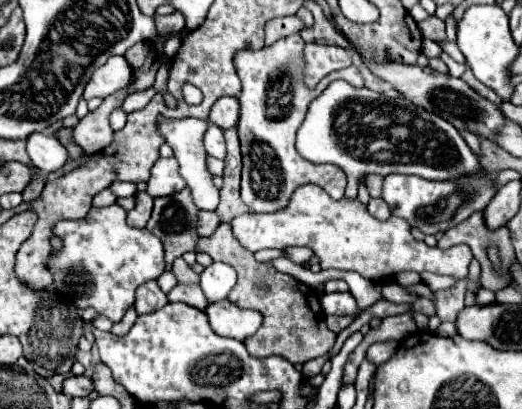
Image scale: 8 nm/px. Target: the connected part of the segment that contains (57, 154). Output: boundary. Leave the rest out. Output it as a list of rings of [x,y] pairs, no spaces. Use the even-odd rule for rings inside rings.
[[[32,133],[30,137],[26,137],[26,151],[34,167],[44,173],[60,169],[68,159],[66,147],[56,137],[46,133]]]

